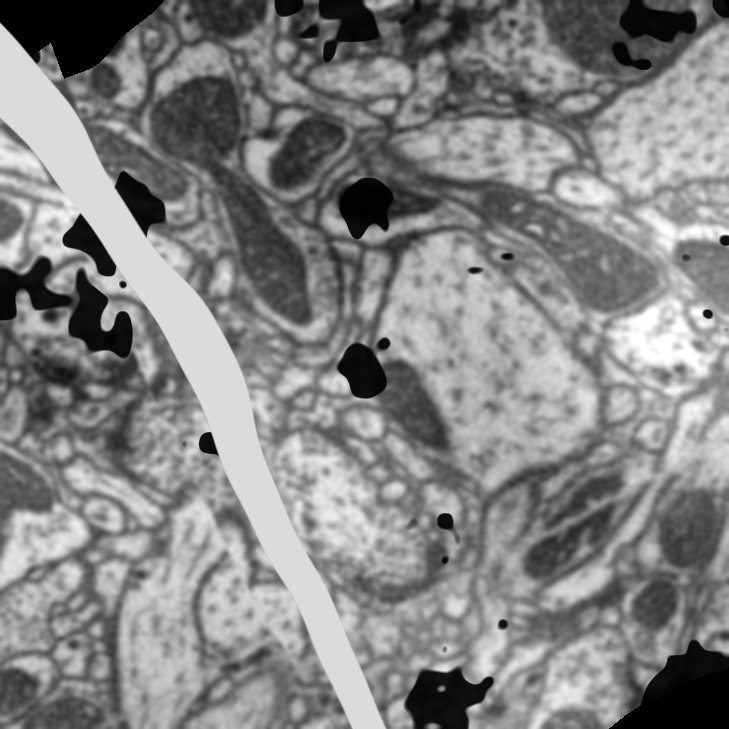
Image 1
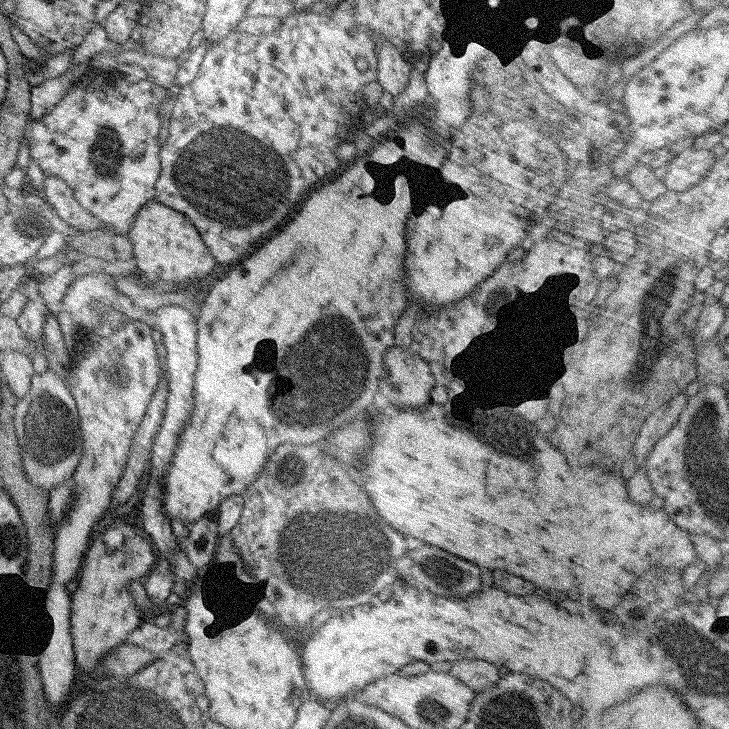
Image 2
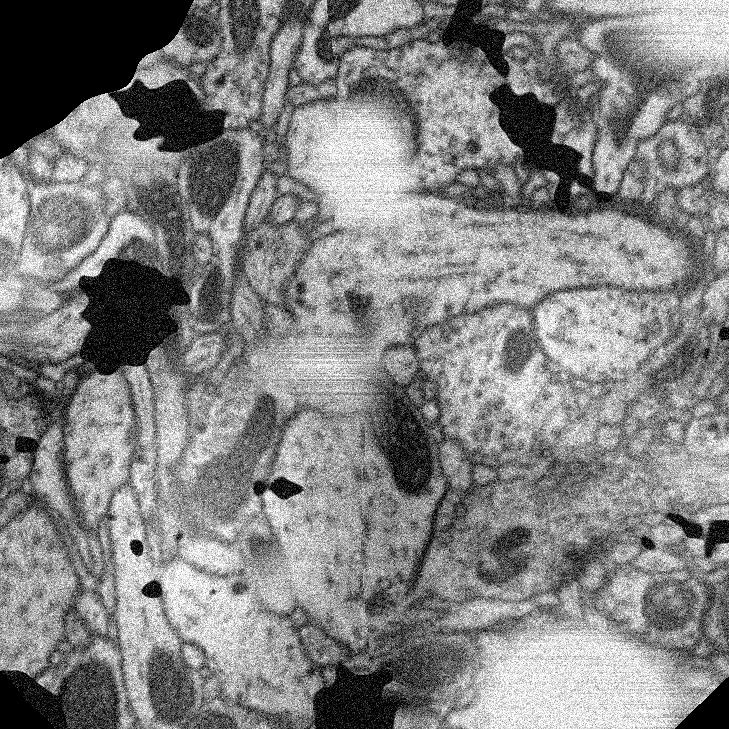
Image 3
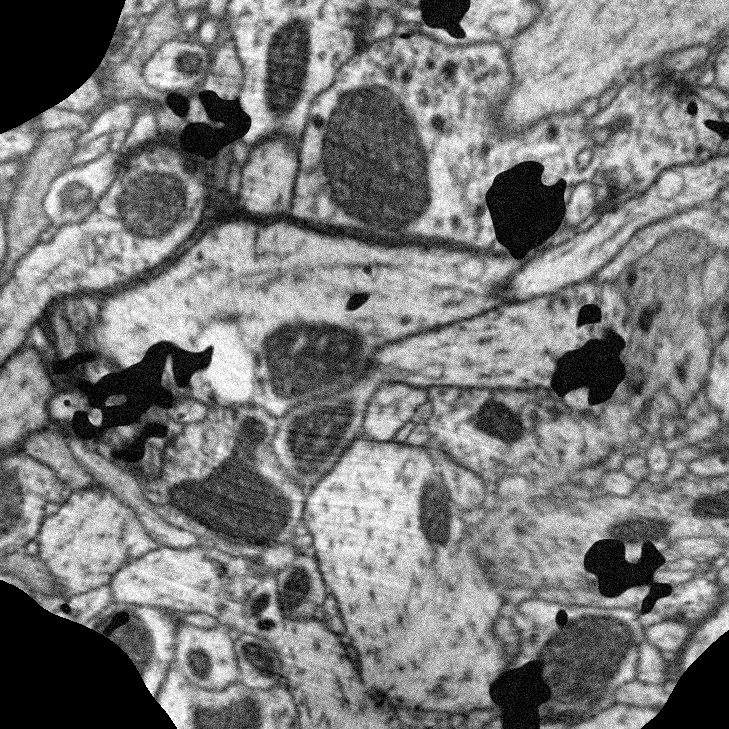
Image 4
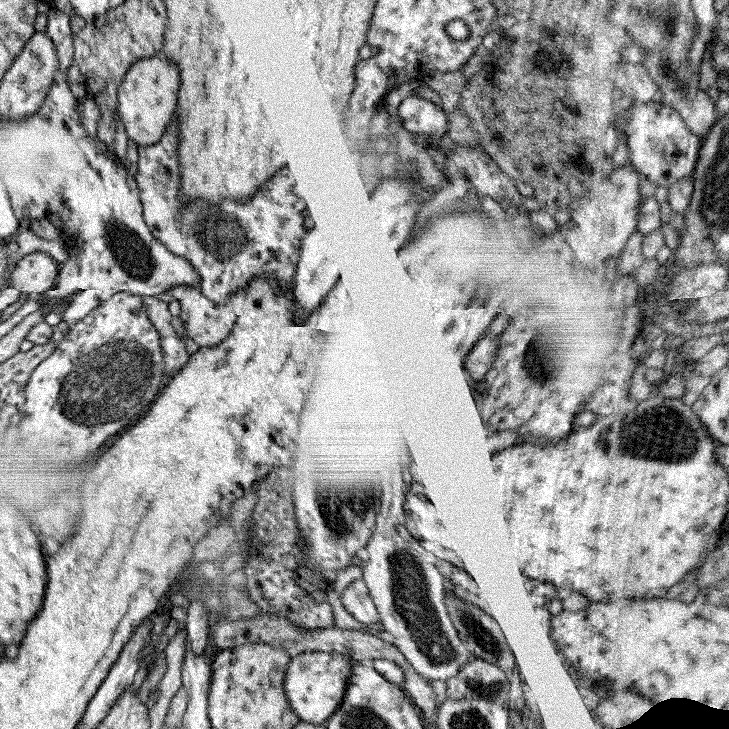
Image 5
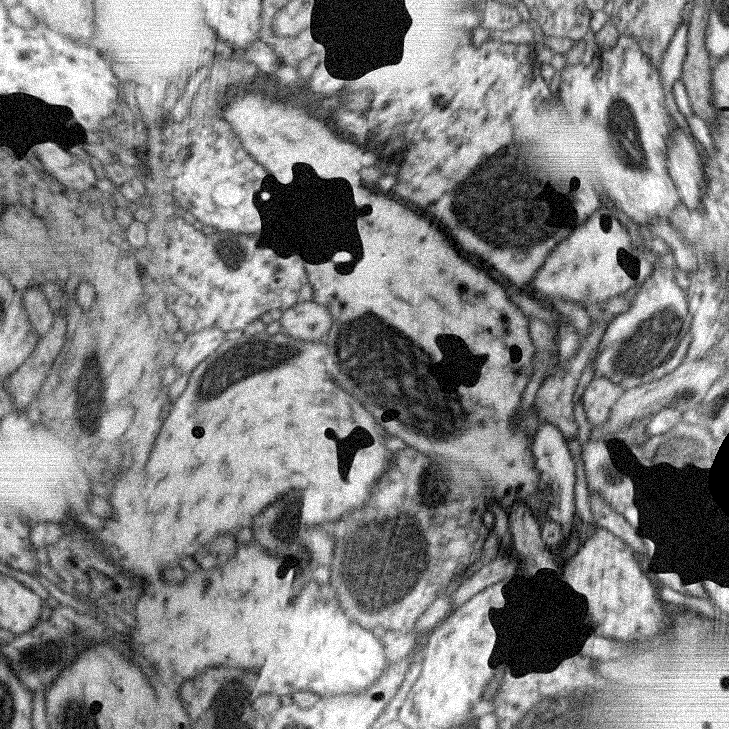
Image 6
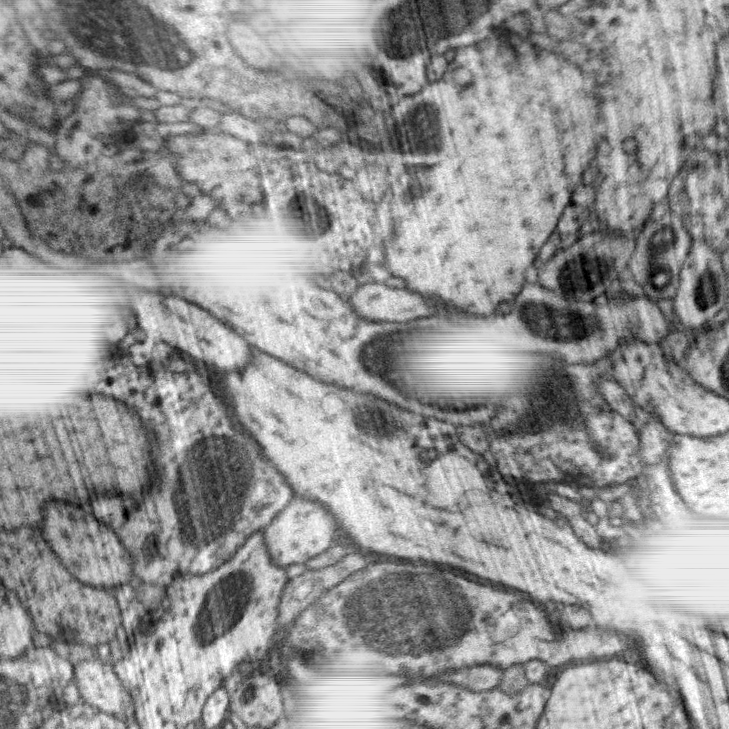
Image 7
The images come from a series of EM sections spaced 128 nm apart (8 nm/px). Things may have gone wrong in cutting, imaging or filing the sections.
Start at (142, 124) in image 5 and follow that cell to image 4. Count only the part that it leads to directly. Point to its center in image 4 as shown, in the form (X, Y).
(493, 15)

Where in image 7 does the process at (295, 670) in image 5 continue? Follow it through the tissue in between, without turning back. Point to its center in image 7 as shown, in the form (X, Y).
(661, 388)

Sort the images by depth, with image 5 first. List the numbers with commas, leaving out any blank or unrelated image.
5, 7, 4, 2, 6, 3, 1

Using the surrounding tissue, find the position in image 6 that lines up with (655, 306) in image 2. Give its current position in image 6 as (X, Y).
(100, 299)

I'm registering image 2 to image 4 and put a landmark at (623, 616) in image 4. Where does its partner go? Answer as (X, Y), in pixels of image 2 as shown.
(707, 391)

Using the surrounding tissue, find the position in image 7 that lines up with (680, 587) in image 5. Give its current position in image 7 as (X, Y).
(591, 66)

